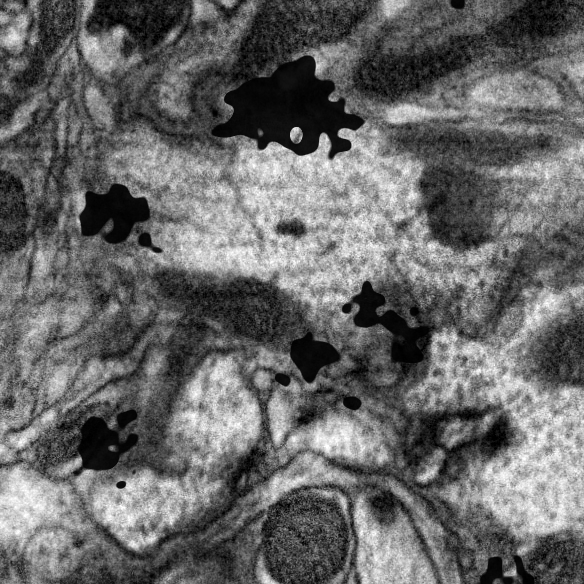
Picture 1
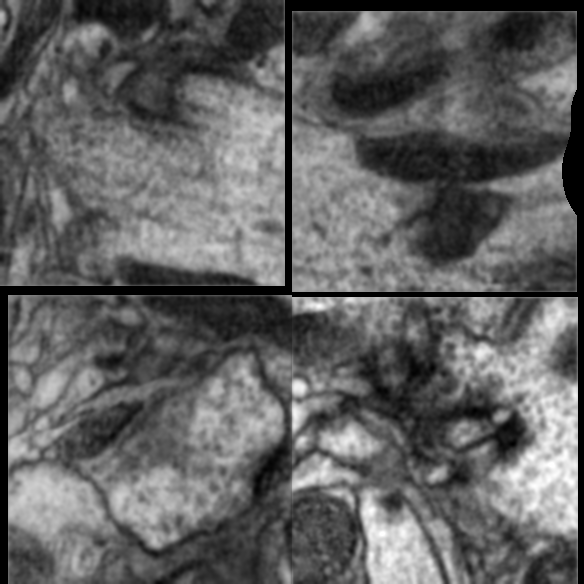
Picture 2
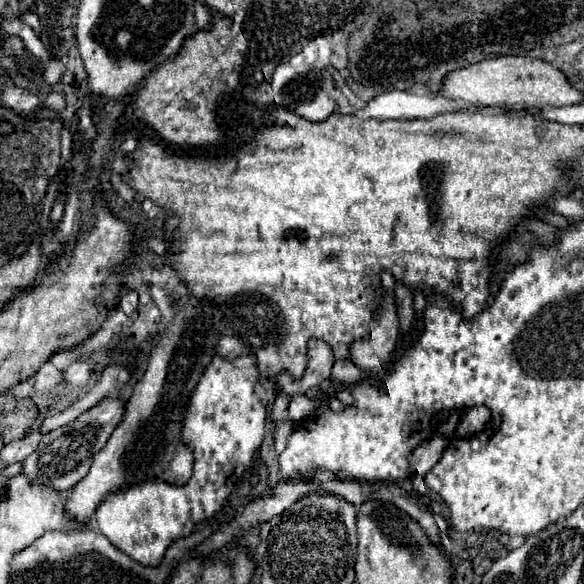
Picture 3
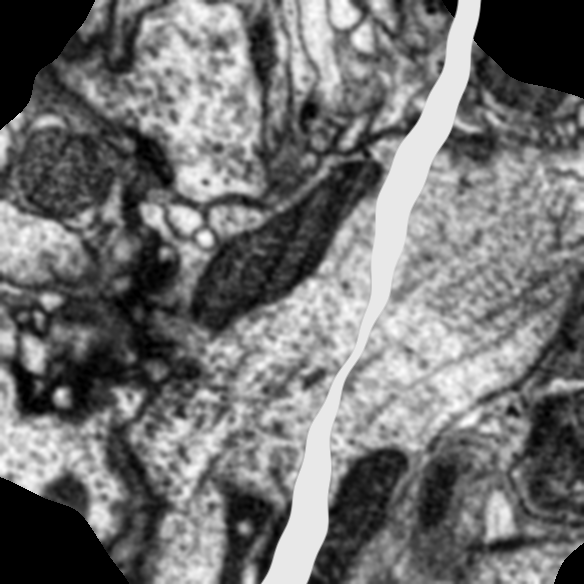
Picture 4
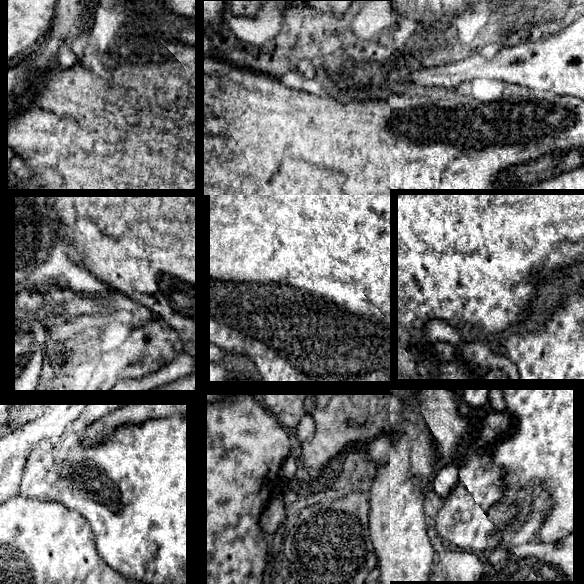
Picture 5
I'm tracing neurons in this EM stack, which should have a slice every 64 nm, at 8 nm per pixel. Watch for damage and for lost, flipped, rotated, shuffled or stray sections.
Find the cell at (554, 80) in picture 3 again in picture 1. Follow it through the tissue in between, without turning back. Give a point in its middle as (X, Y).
(517, 90)

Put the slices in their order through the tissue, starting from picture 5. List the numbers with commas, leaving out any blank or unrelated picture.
5, 4, 2, 1, 3

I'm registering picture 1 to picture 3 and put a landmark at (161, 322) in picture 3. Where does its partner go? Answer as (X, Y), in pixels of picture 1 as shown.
(157, 313)

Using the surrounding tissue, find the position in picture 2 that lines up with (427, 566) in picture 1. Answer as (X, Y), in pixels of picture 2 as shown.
(435, 566)

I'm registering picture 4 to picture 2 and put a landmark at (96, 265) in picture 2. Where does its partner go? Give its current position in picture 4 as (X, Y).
(386, 150)

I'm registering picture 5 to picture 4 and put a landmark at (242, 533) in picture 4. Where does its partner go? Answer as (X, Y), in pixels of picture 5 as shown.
(511, 175)

